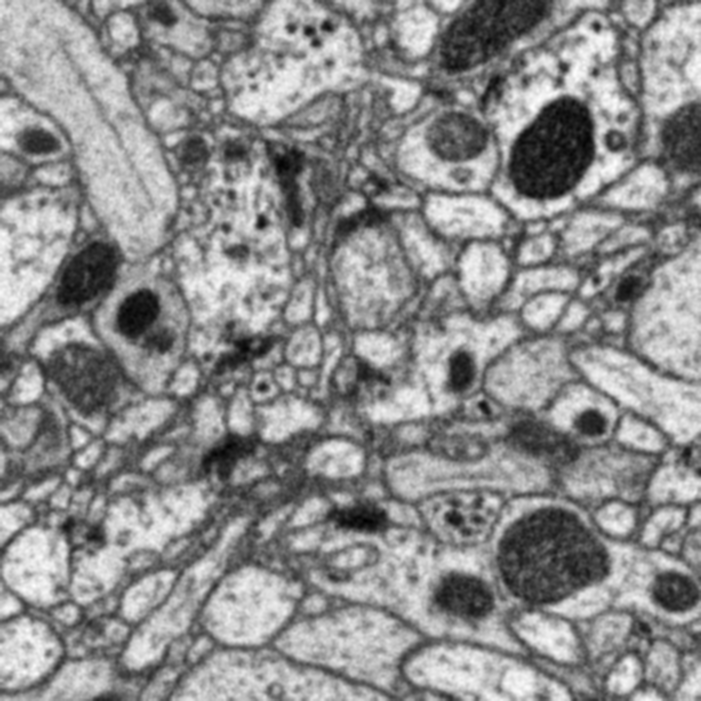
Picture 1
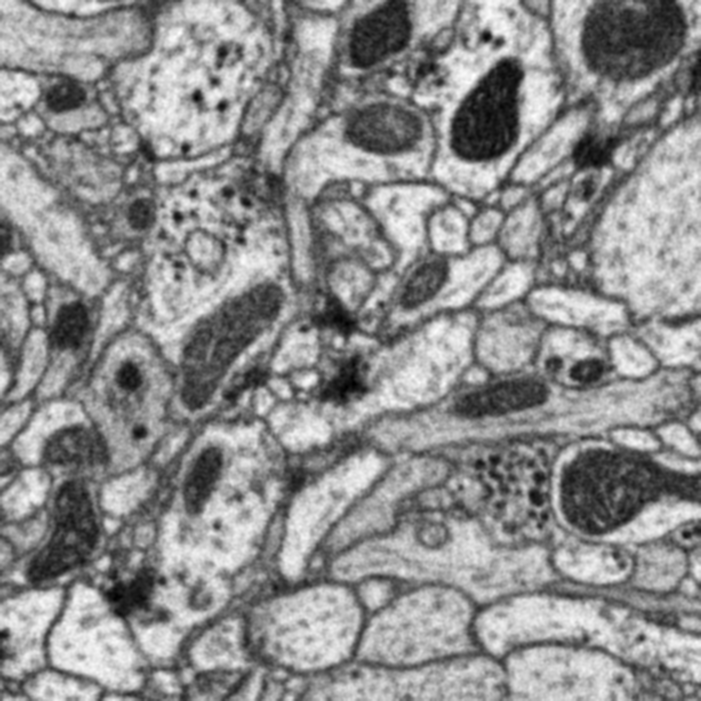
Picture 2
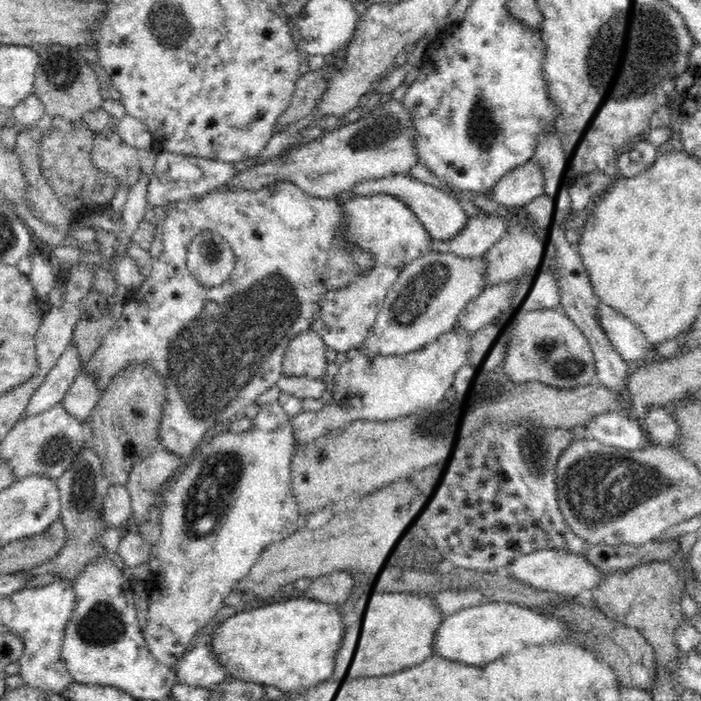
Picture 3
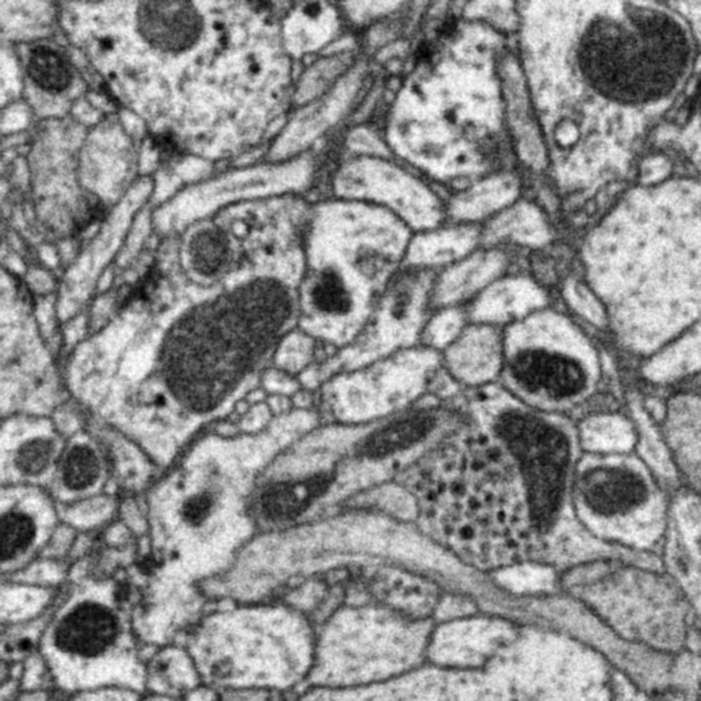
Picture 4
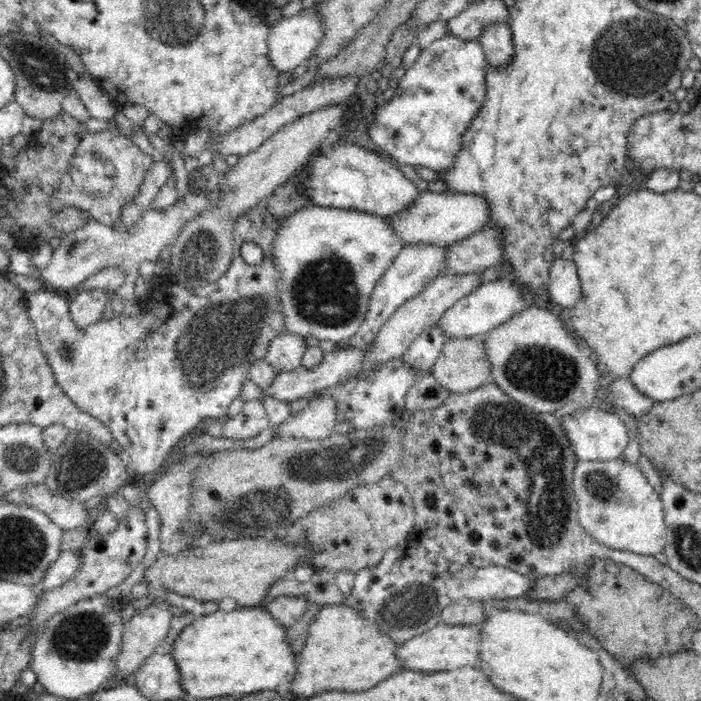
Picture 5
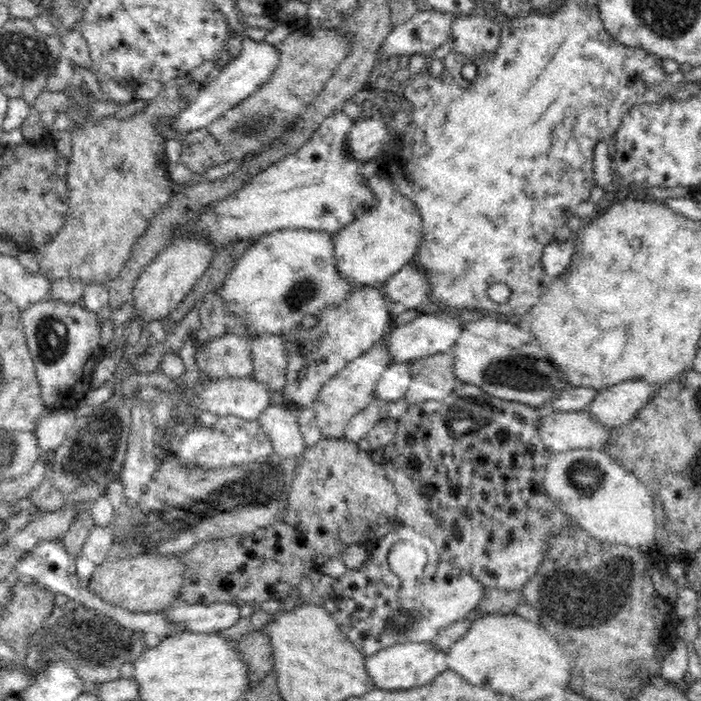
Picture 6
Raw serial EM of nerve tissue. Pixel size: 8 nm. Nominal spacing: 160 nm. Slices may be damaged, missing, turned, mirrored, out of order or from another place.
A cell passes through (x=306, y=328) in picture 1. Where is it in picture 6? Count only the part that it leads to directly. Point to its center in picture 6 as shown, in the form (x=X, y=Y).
(x=270, y=360)

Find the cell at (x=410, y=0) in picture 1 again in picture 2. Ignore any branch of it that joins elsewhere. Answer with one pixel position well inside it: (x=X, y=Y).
(x=219, y=329)

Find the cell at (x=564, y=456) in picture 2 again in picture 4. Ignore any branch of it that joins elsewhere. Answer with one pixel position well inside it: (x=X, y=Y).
(x=616, y=496)

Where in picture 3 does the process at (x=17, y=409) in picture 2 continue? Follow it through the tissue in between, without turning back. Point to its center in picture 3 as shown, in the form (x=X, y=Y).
(x=58, y=382)

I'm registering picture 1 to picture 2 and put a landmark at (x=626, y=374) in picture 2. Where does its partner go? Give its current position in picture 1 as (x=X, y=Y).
(x=619, y=439)

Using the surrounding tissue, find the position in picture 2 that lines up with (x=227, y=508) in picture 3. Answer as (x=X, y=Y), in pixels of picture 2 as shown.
(x=216, y=500)

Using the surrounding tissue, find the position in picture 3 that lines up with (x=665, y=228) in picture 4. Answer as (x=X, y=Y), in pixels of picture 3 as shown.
(x=658, y=225)

